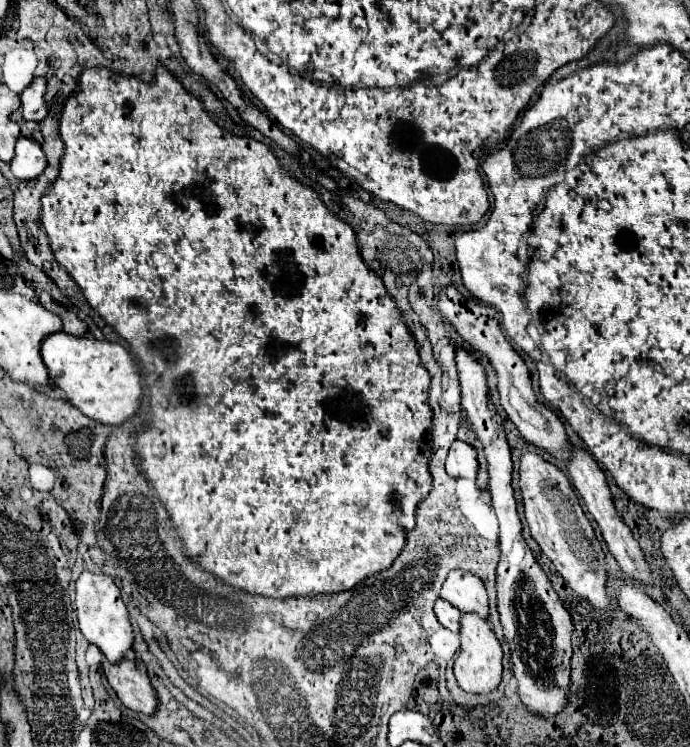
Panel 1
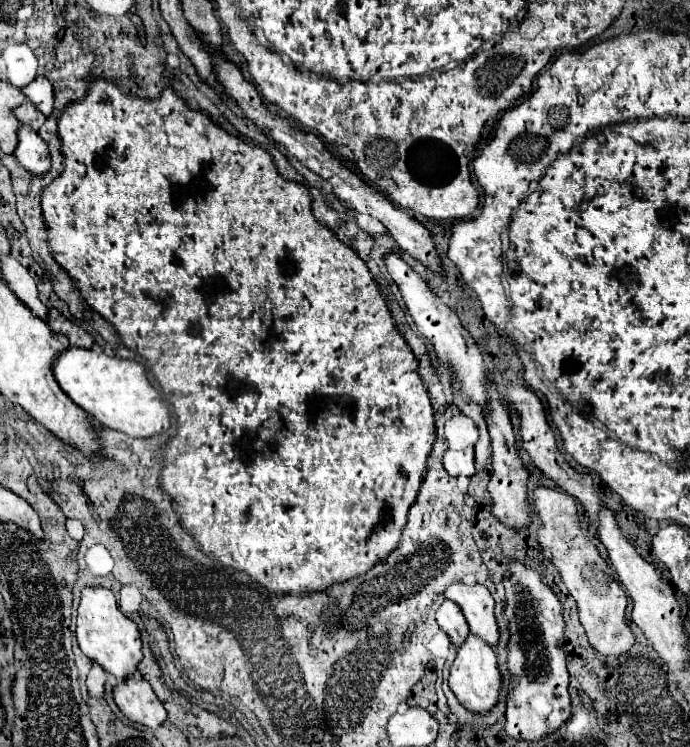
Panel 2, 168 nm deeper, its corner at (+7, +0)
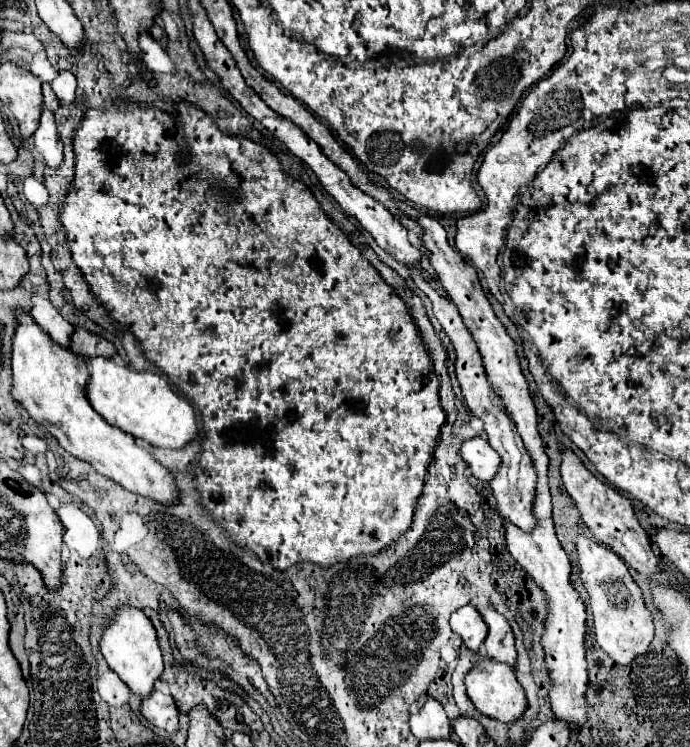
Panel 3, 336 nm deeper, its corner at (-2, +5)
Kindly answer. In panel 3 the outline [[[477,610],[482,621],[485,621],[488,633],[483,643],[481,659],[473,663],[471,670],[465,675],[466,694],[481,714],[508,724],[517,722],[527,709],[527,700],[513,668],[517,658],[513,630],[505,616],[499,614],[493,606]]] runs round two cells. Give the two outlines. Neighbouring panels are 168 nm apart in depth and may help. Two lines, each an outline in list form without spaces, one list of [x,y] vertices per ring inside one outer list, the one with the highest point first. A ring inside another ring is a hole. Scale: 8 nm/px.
[[[491,605],[477,608],[477,610],[488,629],[483,643],[483,652],[499,662],[506,662],[509,666],[515,667],[517,651],[509,622]]]
[[[482,652],[482,657],[473,663],[471,670],[465,675],[466,694],[471,699],[476,710],[491,719],[504,723],[517,722],[527,709],[524,689],[517,682],[515,670],[506,662],[499,662]]]

